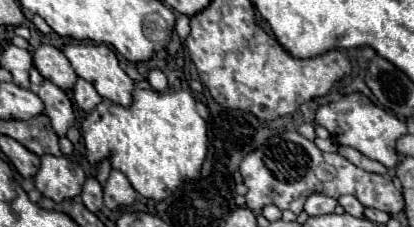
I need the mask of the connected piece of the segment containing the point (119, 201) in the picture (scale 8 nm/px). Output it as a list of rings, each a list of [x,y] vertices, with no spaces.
[[[111,170],[105,186],[103,186],[103,200],[105,206],[111,210],[117,210],[119,206],[129,206],[135,202],[137,192],[129,184],[127,176],[121,170]]]

